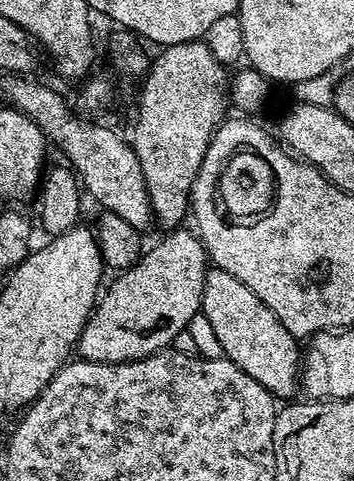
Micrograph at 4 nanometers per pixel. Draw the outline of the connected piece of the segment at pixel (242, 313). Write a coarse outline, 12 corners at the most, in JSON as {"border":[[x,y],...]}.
{"border":[[207,268],[200,311],[225,360],[275,398],[299,342],[240,279]]}

